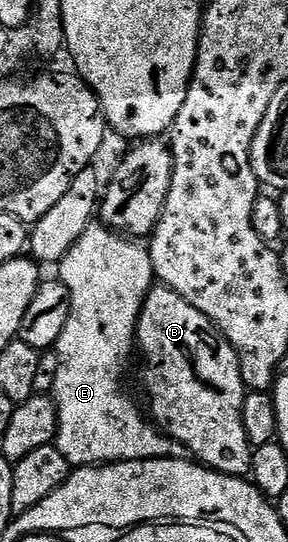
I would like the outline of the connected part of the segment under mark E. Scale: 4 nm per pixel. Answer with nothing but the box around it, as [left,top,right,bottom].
[52,223,189,467]

